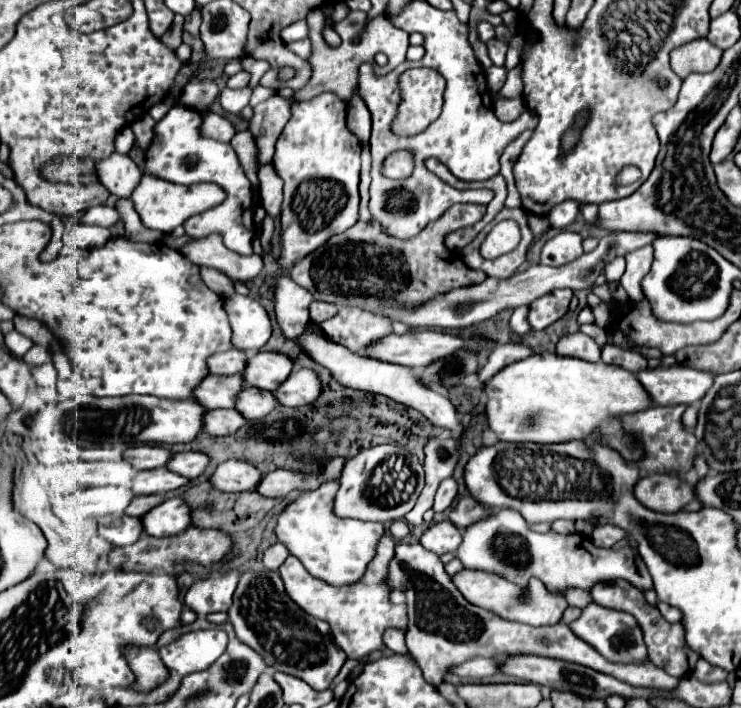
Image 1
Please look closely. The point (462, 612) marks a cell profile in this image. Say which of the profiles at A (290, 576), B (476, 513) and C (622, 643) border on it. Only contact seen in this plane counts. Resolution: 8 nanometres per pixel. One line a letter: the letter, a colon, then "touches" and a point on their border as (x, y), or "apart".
A: touches (387, 569)
B: apart
C: touches (602, 653)

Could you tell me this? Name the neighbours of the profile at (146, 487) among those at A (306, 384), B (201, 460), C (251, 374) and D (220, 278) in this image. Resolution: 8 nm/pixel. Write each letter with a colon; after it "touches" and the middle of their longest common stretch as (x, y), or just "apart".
A: apart
B: touches (177, 472)
C: apart
D: apart

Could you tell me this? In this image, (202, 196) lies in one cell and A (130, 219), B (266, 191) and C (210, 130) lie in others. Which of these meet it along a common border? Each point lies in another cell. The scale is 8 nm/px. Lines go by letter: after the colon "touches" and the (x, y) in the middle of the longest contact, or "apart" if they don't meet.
A: touches (141, 218)
B: apart
C: apart

